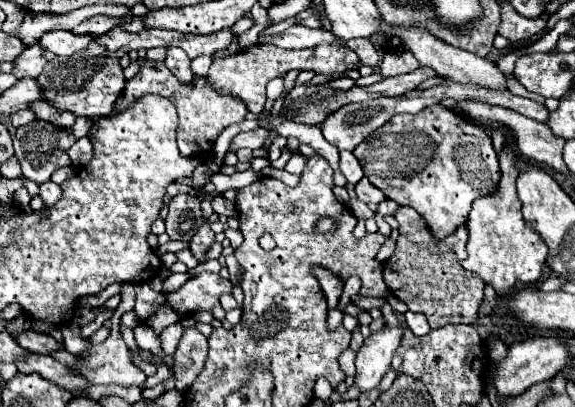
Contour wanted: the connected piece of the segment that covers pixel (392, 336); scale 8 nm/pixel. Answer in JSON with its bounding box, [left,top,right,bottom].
[355,327,401,391]

